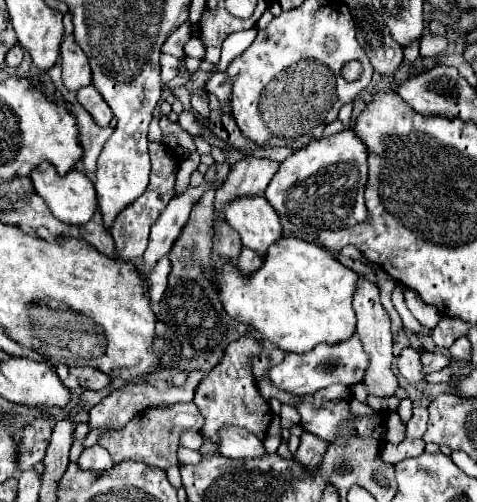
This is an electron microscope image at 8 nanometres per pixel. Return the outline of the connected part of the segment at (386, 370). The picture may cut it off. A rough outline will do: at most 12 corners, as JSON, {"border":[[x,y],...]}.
{"border":[[360,277],[356,333],[370,359],[368,395],[392,397],[390,317],[374,283]]}

